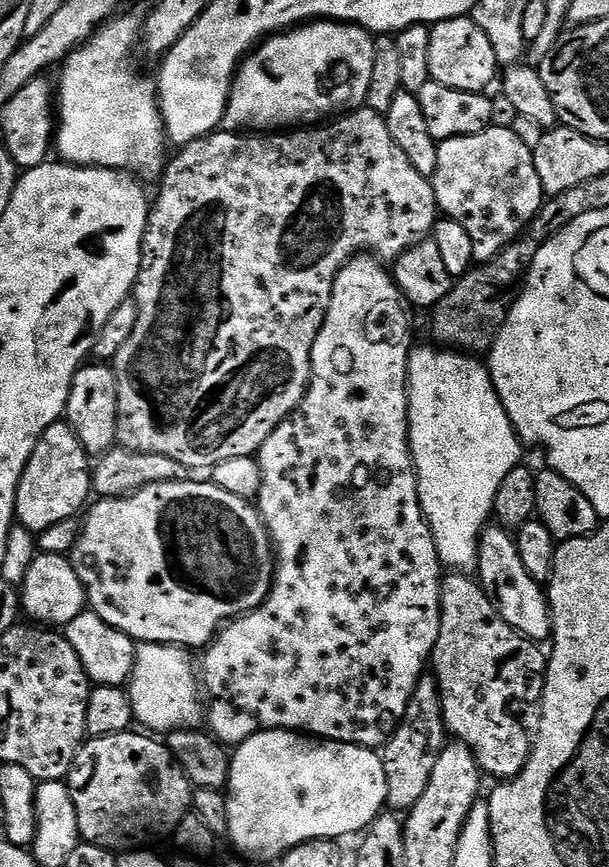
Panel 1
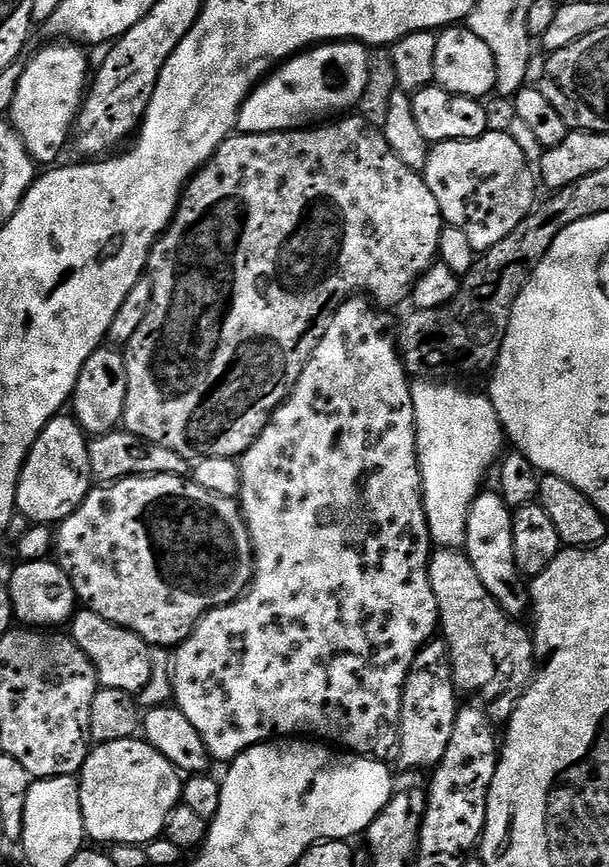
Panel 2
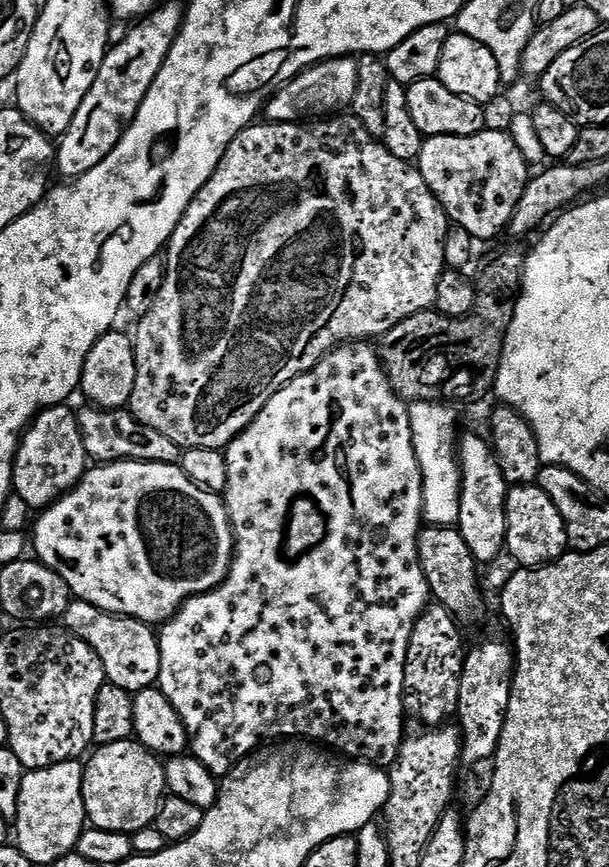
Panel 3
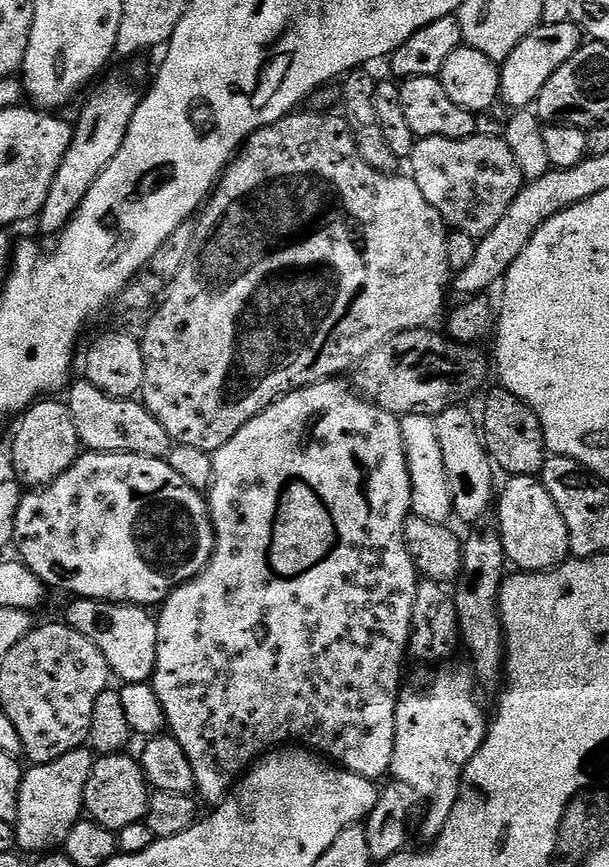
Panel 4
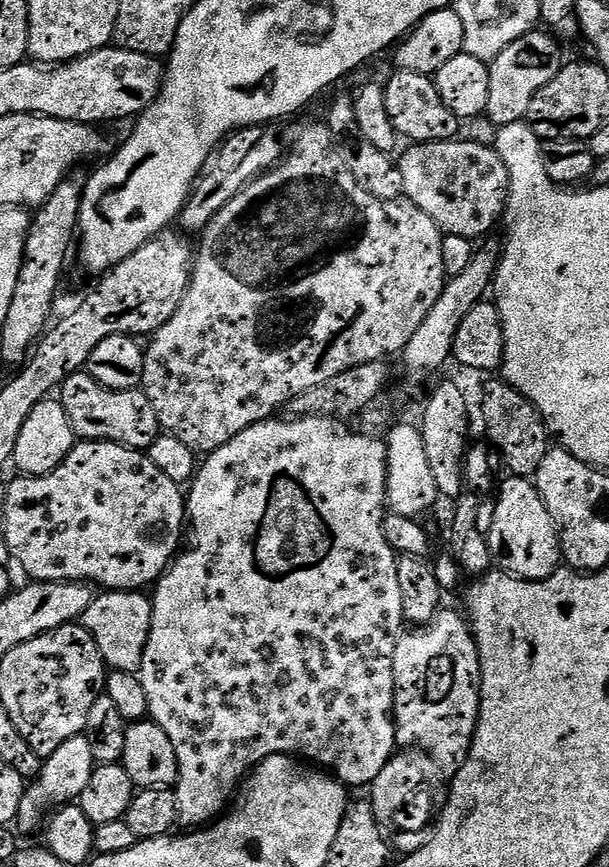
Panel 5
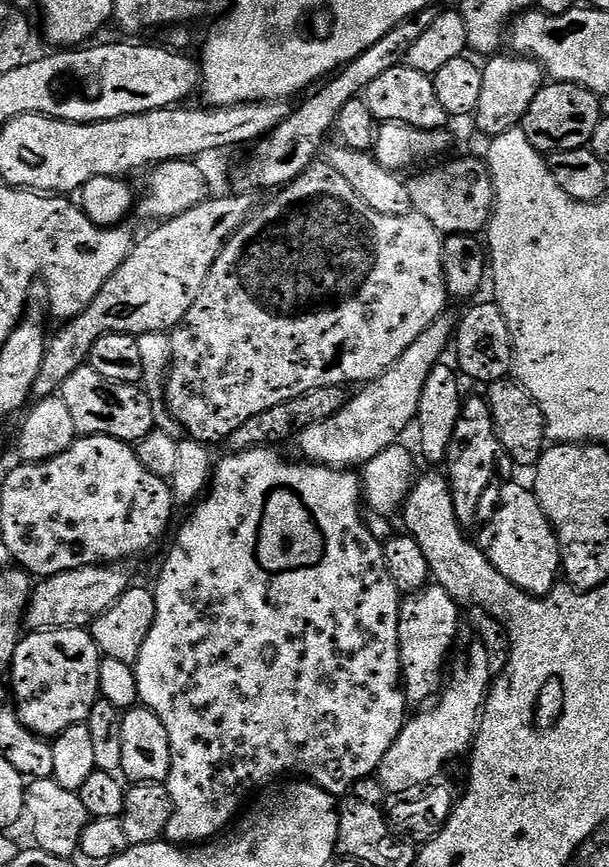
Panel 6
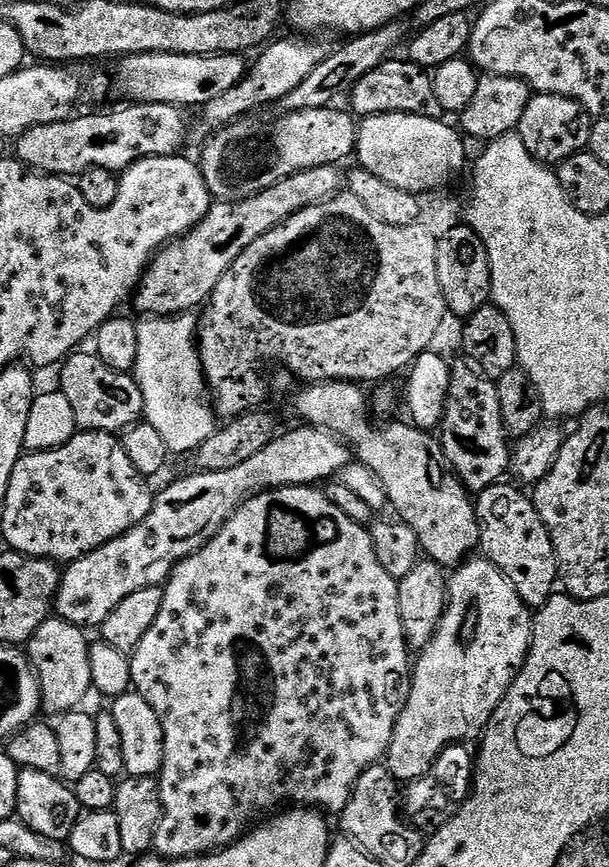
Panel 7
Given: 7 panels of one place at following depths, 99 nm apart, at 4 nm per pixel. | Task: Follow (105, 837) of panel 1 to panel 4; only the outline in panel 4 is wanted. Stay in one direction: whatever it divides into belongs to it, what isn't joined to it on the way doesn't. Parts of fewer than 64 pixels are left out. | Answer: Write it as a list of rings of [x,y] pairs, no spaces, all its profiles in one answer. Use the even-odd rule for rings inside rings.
[[[128,755],[99,757],[93,763],[84,791],[84,812],[96,823],[117,834],[126,826],[141,823],[148,813],[149,782],[140,768],[139,759],[135,755]]]

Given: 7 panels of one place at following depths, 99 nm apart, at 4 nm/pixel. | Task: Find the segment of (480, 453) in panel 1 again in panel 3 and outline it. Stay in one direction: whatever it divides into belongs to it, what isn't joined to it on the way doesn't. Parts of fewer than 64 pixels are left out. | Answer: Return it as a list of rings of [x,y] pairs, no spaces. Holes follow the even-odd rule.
[[[416,402],[409,407],[410,426],[414,438],[414,450],[418,458],[418,466],[422,470],[424,520],[438,528],[450,528],[458,525],[460,509],[460,466],[456,455],[456,414],[453,407],[440,402]]]

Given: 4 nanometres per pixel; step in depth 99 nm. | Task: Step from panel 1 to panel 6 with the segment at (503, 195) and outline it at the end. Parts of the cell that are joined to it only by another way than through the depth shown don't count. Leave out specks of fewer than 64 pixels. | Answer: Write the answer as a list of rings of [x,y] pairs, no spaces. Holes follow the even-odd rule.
[[[467,154],[418,173],[413,180],[407,181],[407,185],[413,209],[430,218],[440,233],[450,236],[483,233],[496,207],[496,187],[492,181],[492,172],[485,161]]]

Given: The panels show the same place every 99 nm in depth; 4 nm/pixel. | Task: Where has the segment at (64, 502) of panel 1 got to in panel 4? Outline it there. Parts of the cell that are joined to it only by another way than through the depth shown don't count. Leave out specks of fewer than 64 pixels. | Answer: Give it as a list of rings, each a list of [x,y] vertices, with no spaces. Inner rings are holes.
[[[44,398],[32,405],[27,412],[19,417],[20,429],[12,440],[12,468],[15,479],[28,490],[39,490],[53,484],[81,455],[82,445],[78,438],[78,430],[74,430],[74,418],[70,414],[67,403],[56,401],[56,398]]]

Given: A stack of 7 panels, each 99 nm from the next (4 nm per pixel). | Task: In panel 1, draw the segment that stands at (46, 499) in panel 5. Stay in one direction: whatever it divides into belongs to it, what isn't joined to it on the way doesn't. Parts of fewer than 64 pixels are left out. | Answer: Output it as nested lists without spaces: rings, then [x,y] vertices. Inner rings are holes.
[[[199,478],[186,482],[158,482],[138,490],[133,496],[121,496],[118,500],[100,498],[95,502],[96,505],[93,503],[87,509],[88,517],[83,517],[80,537],[71,550],[70,559],[84,587],[87,607],[96,612],[102,622],[110,622],[114,630],[122,630],[122,634],[126,634],[131,640],[140,644],[175,644],[185,650],[203,650],[216,639],[222,622],[231,622],[238,616],[253,612],[272,592],[272,582],[276,578],[276,558],[272,541],[268,539],[268,531],[255,503],[238,498],[235,494],[222,490],[217,484],[203,484]]]

